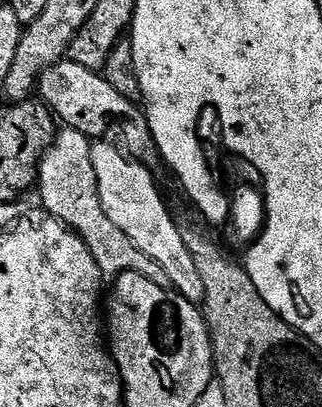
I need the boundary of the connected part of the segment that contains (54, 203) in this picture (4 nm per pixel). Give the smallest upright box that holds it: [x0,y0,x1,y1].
[36,127,170,288]

